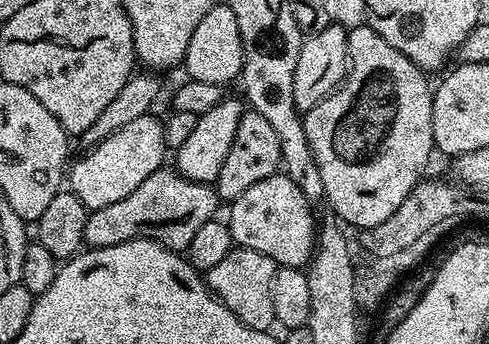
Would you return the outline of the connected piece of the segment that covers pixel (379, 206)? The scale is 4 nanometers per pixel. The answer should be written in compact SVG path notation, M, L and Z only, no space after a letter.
M367 25L351 28L348 31L348 62L350 66L344 82L332 94L326 96L322 101L318 101L318 105L314 105L314 109L307 111L303 116L303 121L306 129L306 141L310 145L314 161L318 165L318 173L322 173L324 199L332 206L333 213L337 215L333 216L341 224L349 223L352 227L367 229L374 225L382 225L382 221L386 221L386 217L390 217L390 213L394 213L394 209L398 209L398 205L402 205L402 201L406 201L406 197L410 197L410 193L416 188L417 183L425 178L424 170L427 169L432 155L434 156L432 141L432 93L434 87L431 82L428 84L429 76L421 71L414 61L410 61L405 55L398 53L398 49L394 49L394 45L390 45L390 41L386 41L373 27Z

